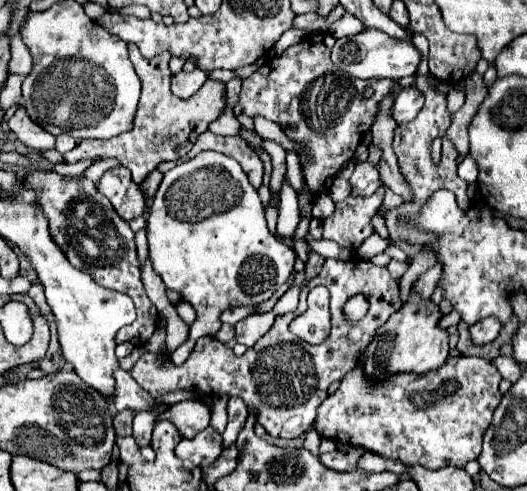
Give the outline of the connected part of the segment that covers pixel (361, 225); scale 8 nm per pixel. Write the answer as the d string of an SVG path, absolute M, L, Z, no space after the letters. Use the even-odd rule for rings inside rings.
M380 186L372 196L348 196L342 202L336 202L334 214L322 220L322 236L334 240L346 250L358 250L360 244L374 234L372 214L384 200L386 188ZM370 210L370 218L368 218Z

